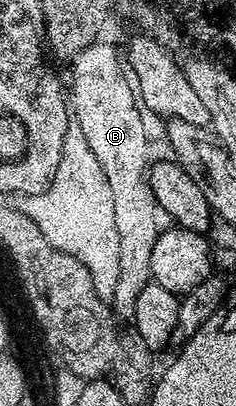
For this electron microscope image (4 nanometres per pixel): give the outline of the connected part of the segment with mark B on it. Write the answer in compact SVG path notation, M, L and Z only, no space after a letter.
M99 41L81 51L72 60L72 67L74 67L72 115L84 133L84 141L88 141L88 149L92 149L92 153L96 155L96 161L100 161L100 169L104 169L108 189L112 189L112 213L116 213L116 237L120 237L120 277L116 277L112 311L119 320L130 321L133 320L136 309L136 297L140 297L144 285L148 285L152 281L150 278L152 245L156 245L160 234L160 226L158 227L160 212L150 188L148 158L146 159L148 140L141 125L143 112L140 110L139 102L133 97L132 83L124 70L124 63L120 55L119 59L117 53L105 41Z

